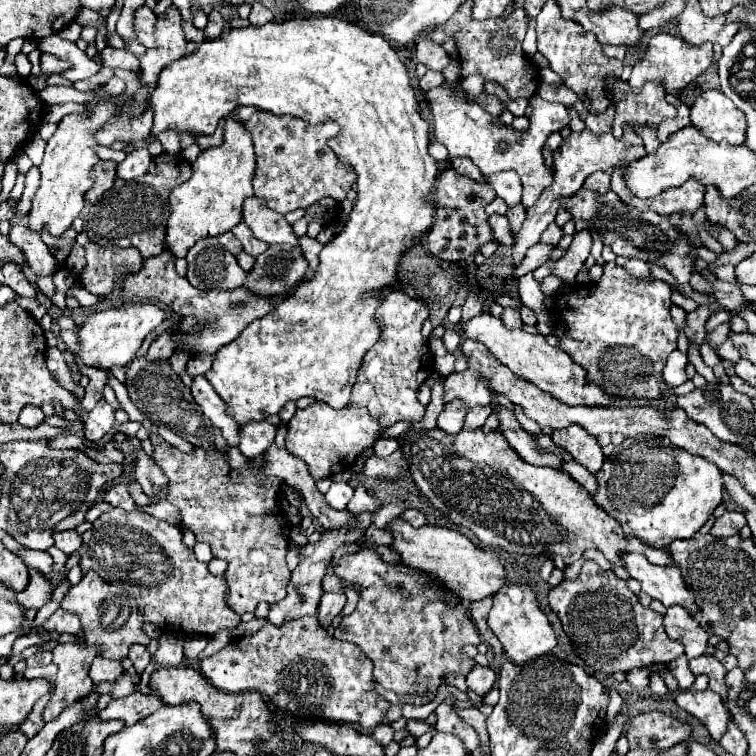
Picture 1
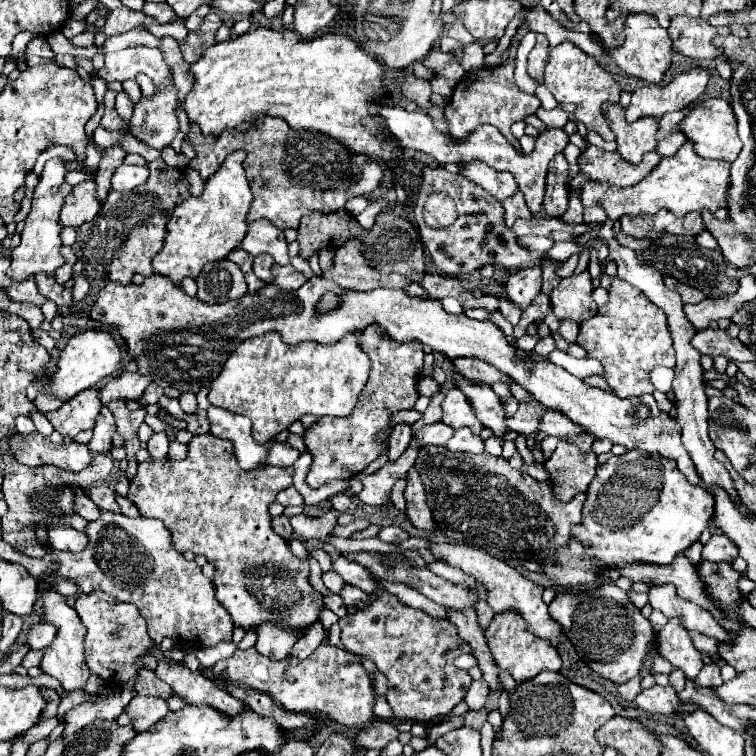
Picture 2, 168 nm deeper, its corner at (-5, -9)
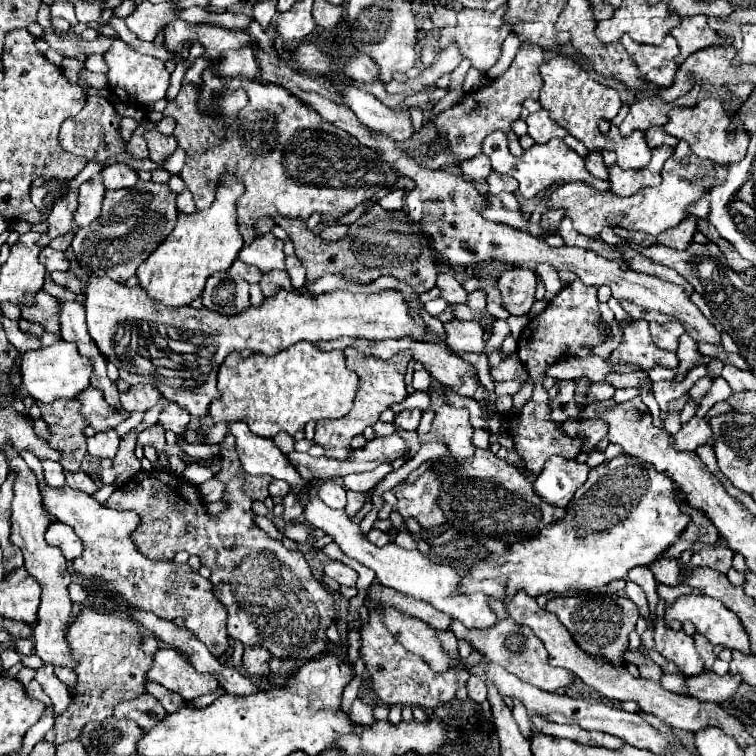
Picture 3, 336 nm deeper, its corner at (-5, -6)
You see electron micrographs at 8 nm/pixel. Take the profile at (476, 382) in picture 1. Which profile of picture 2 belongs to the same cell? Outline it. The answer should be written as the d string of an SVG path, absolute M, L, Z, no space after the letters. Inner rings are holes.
M451 388L447 394L445 394L445 400L443 400L443 418L441 422L451 426L451 428L461 428L461 426L467 426L471 428L473 434L479 434L481 432L481 422L477 420L469 400L461 394L461 390L457 388Z

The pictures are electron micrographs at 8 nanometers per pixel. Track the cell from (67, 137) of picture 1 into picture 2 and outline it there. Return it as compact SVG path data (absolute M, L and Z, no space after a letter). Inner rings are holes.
M49 160L41 172L39 186L35 188L35 194L33 194L33 208L29 218L25 220L25 230L21 234L21 244L11 250L11 266L7 276L15 282L27 280L29 276L37 276L41 272L47 276L53 276L53 272L63 264L63 256L59 254L61 250L59 210L65 204L65 196L69 196L73 190L73 186L65 184L63 180L65 172L67 172L65 160Z

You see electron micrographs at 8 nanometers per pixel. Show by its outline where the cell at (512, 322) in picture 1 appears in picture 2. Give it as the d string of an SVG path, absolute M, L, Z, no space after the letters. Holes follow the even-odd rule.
M499 300L499 312L501 312L513 326L517 326L517 322L519 322L519 318L521 318L521 310L519 310L513 302L509 302L509 300Z

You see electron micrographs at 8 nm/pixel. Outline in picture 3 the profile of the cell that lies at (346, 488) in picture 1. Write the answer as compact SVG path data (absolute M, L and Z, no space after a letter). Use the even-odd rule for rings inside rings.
M323 481L317 489L317 495L323 503L327 503L333 509L345 509L347 503L347 491L337 481Z

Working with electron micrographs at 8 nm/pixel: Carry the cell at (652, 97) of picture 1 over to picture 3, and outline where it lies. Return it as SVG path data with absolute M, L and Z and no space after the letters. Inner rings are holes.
M611 125L607 135L615 141L615 153L617 153L617 165L621 169L641 169L649 163L651 149L647 145L643 131L633 131L627 137L621 137L619 131Z

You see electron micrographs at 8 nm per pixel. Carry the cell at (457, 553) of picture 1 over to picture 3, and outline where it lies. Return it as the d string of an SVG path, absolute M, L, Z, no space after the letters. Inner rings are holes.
M517 591L517 595L513 595L513 599L509 603L505 603L505 609L509 613L509 617L513 621L517 621L519 625L527 625L533 629L533 633L543 641L547 653L549 653L549 663L557 665L557 667L565 667L569 671L573 671L581 681L585 681L585 685L601 691L605 697L615 699L615 701L637 701L643 713L651 713L655 717L659 717L661 721L665 721L669 727L677 727L677 729L685 729L685 731L697 731L703 729L705 725L715 725L719 729L723 729L729 737L733 737L739 745L751 745L755 743L753 735L745 729L745 725L741 725L741 721L733 715L729 715L727 711L723 711L719 705L713 703L703 703L697 701L697 697L685 697L685 695L677 695L671 693L667 689L663 689L659 683L655 681L647 681L647 679L633 679L629 675L629 671L617 671L613 669L607 661L589 657L587 653L581 653L581 649L577 649L577 643L569 637L569 631L561 625L561 621L557 619L557 615L547 613L545 609L541 609L535 601L535 597L527 595L525 591Z

